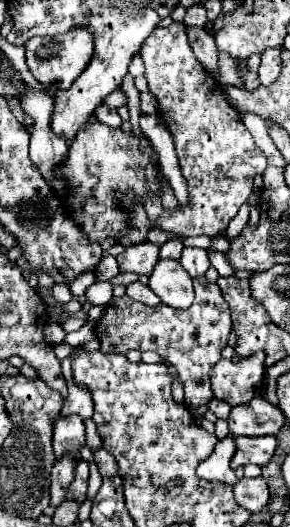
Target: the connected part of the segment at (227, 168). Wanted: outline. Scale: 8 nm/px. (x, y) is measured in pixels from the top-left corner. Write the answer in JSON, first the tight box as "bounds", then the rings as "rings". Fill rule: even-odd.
{"bounds":[140,22,266,236],"rings":[[[174,22],[168,28],[156,28],[146,42],[142,44],[140,56],[146,64],[146,78],[148,78],[148,88],[158,100],[158,114],[174,134],[176,142],[176,152],[180,160],[180,168],[184,178],[188,180],[190,188],[190,206],[180,206],[178,212],[162,212],[154,228],[162,228],[166,232],[176,232],[180,236],[216,236],[222,232],[228,222],[236,216],[238,208],[248,200],[252,188],[254,188],[254,176],[262,174],[266,170],[266,156],[262,150],[256,146],[252,134],[244,126],[240,114],[236,108],[232,108],[220,88],[220,82],[216,82],[204,66],[196,60],[190,44],[188,44],[188,34],[186,26],[182,22]]]}

